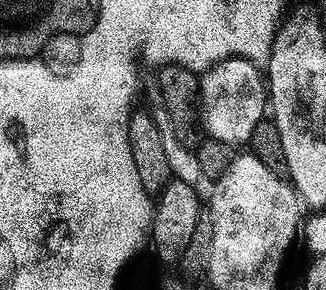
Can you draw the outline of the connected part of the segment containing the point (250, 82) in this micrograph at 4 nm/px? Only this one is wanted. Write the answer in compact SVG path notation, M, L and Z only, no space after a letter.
M235 57L225 59L212 65L200 75L200 123L206 126L205 134L216 141L224 141L231 149L238 149L241 145L249 144L252 129L260 125L262 119L268 115L268 84L260 70L259 64L251 59Z

